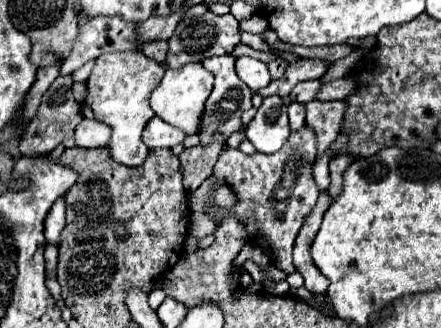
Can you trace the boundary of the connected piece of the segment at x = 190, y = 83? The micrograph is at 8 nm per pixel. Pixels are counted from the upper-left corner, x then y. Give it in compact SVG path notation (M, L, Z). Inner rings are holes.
M199 63L199 65L183 65L181 69L165 69L161 83L151 93L151 109L157 117L183 129L187 135L197 133L205 109L205 101L213 89L213 75Z

